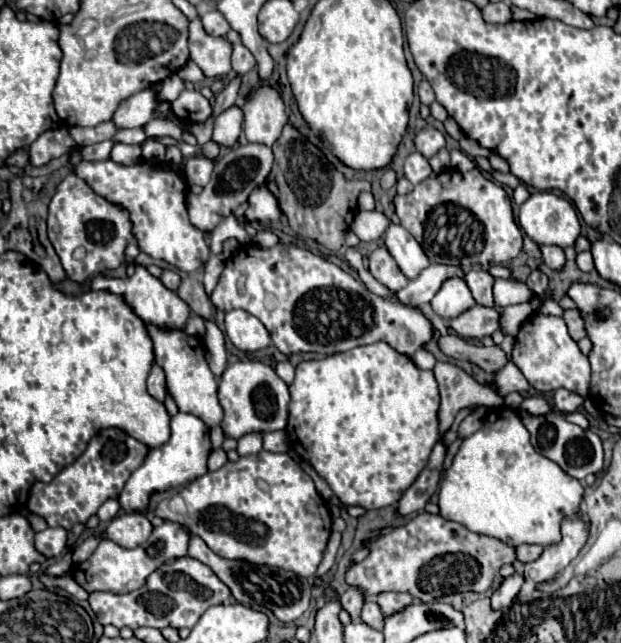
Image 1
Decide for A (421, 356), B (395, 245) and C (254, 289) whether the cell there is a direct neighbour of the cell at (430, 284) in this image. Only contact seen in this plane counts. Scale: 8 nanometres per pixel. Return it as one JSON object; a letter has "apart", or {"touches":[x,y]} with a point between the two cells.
{"A":"apart","B":{"touches":[420,272]},"C":{"touches":[406,304]}}

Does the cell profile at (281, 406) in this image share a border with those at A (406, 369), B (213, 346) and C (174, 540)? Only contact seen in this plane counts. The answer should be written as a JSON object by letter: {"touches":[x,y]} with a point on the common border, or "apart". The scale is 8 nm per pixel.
{"A":{"touches":[288,407]},"B":{"touches":[223,371]},"C":"apart"}

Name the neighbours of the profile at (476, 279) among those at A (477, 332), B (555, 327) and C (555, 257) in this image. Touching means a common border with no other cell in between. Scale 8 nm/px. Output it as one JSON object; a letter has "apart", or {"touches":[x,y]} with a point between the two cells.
{"A":{"touches":[485,306]},"B":"apart","C":"apart"}

